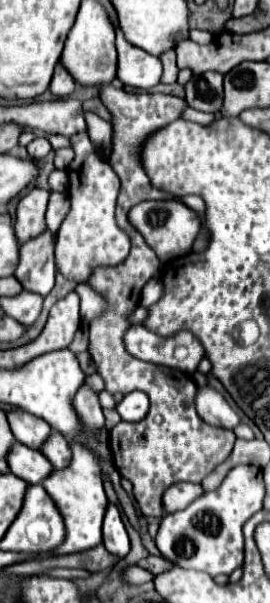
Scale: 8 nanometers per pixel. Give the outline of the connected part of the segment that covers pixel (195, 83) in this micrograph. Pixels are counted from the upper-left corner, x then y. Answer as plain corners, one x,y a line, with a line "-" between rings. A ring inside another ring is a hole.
215,71
193,75
185,85
185,93
189,107
207,113
219,113
223,103
223,75

